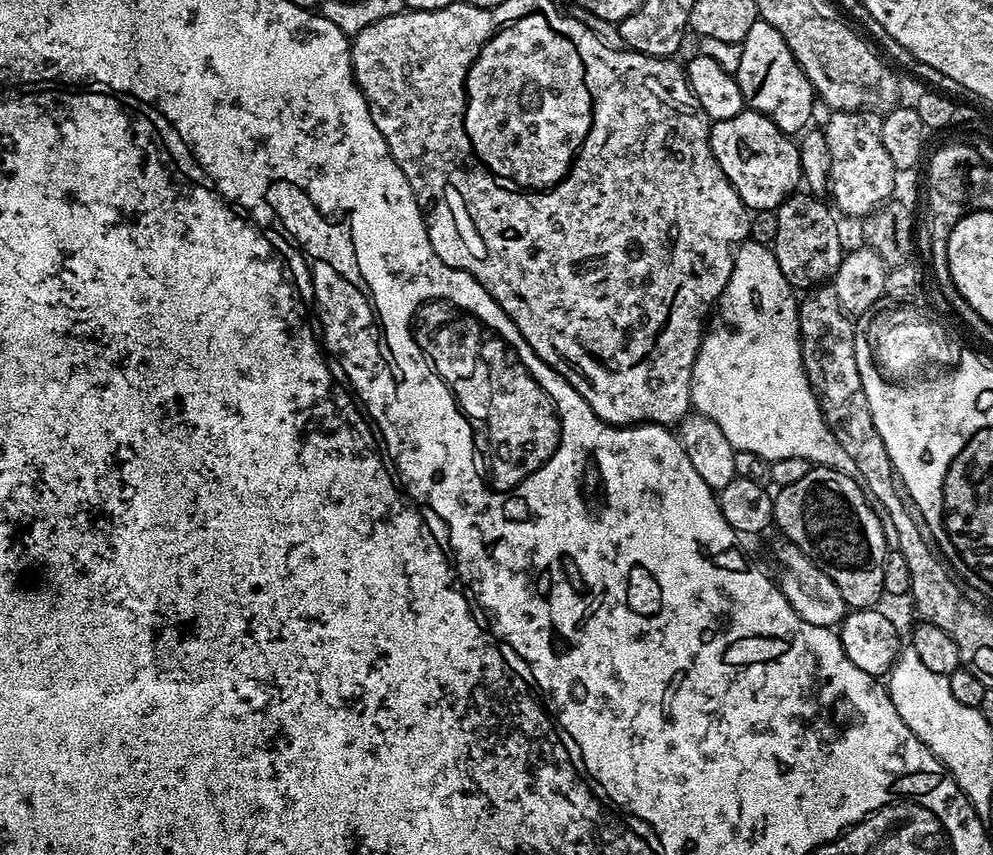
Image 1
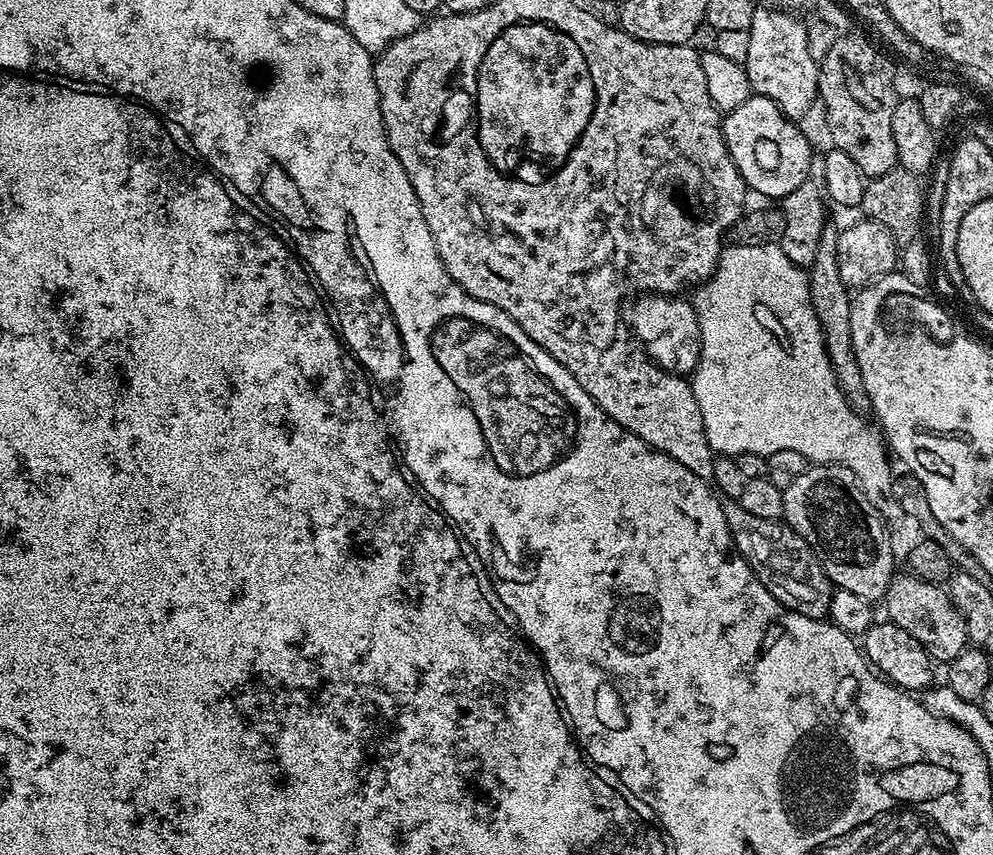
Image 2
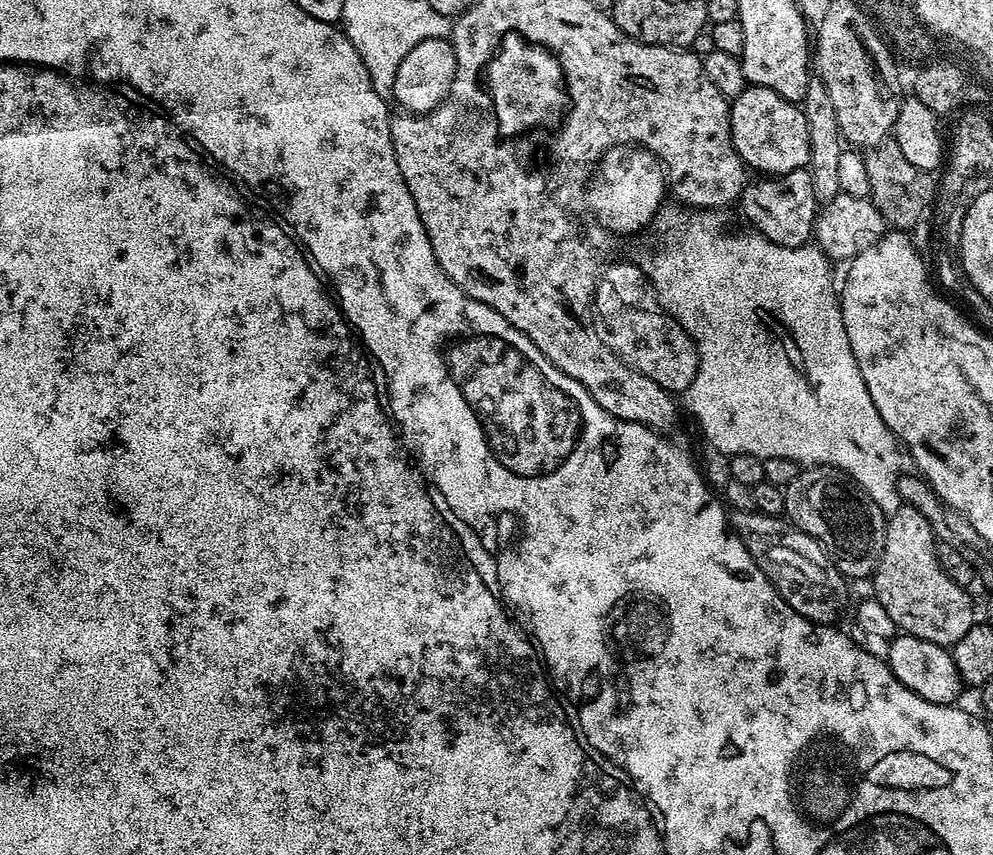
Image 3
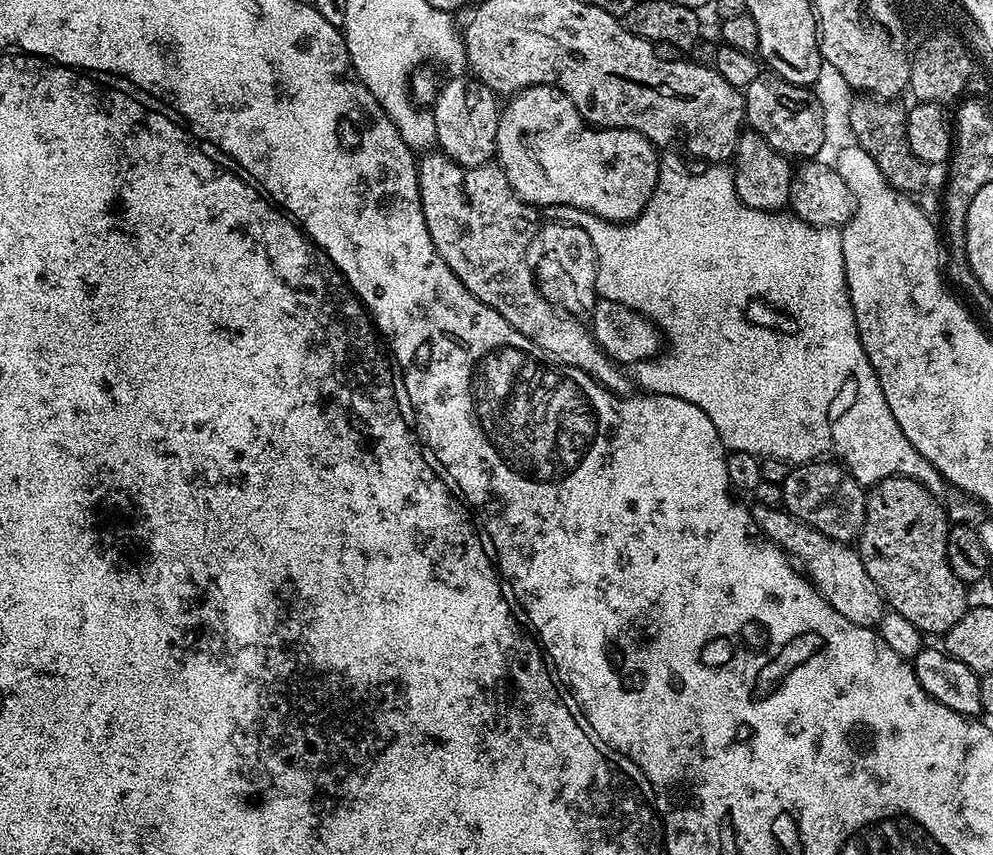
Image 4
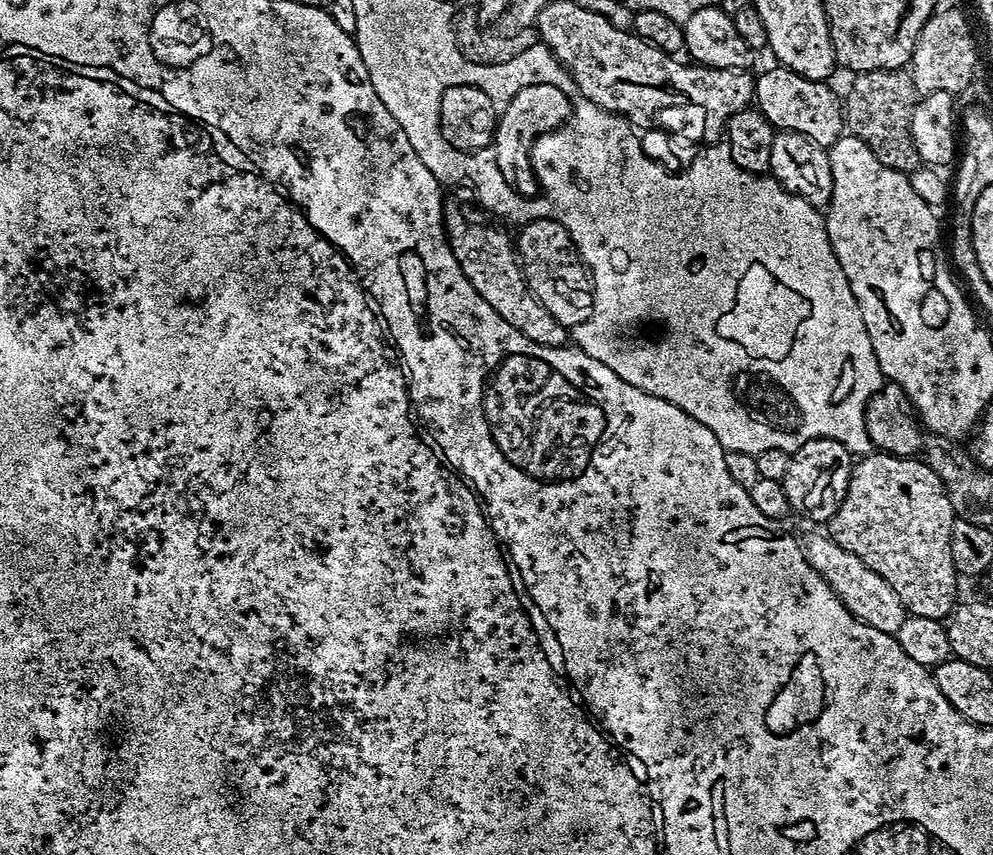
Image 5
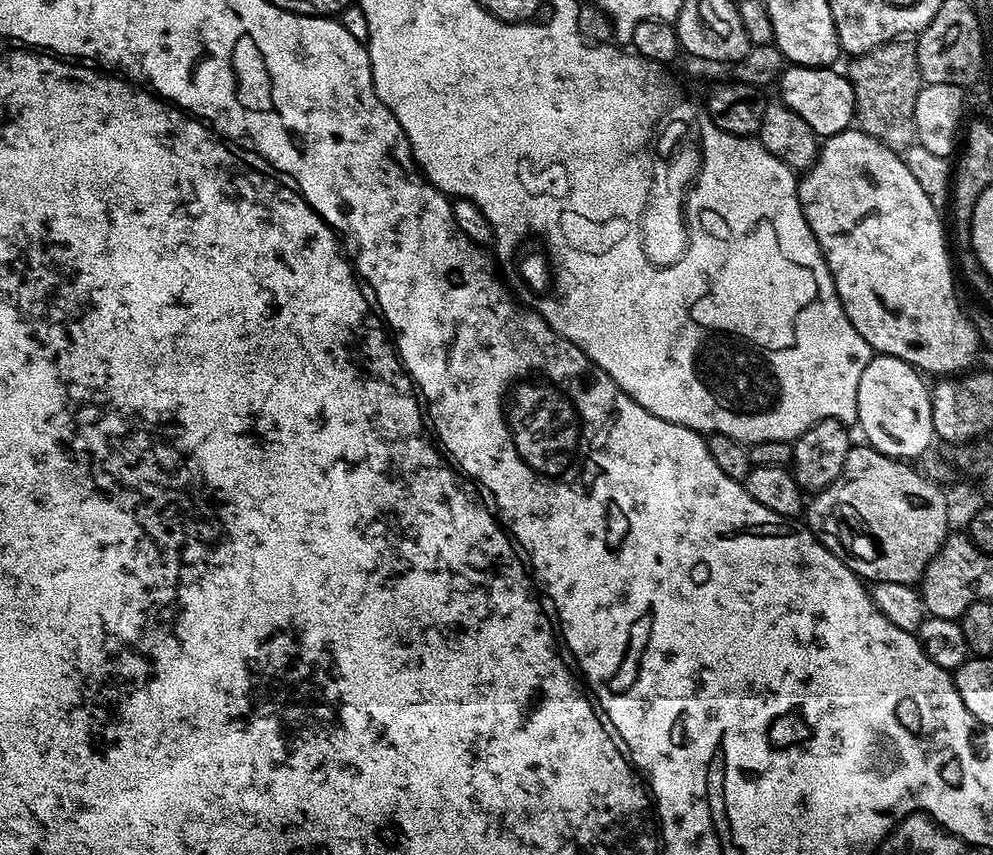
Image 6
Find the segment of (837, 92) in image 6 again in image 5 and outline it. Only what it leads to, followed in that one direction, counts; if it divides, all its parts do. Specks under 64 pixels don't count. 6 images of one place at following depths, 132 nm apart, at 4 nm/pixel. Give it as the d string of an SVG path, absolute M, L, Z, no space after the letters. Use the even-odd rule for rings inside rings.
M783 66L775 67L756 76L755 107L760 109L773 129L806 134L806 138L818 146L826 150L831 148L846 128L841 97L836 94L831 83L799 76L794 70Z

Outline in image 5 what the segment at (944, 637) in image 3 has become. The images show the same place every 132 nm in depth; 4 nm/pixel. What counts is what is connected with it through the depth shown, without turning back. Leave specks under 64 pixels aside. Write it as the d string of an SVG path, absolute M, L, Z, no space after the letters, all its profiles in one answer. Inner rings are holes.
M873 450L853 463L846 498L839 510L826 521L826 532L834 542L838 542L838 546L842 546L842 550L862 558L874 574L890 582L890 590L898 594L905 613L944 620L951 616L958 603L958 573L954 558L950 558L950 530L955 519L957 514L952 509L946 486L931 463L923 464L920 458L893 456Z

